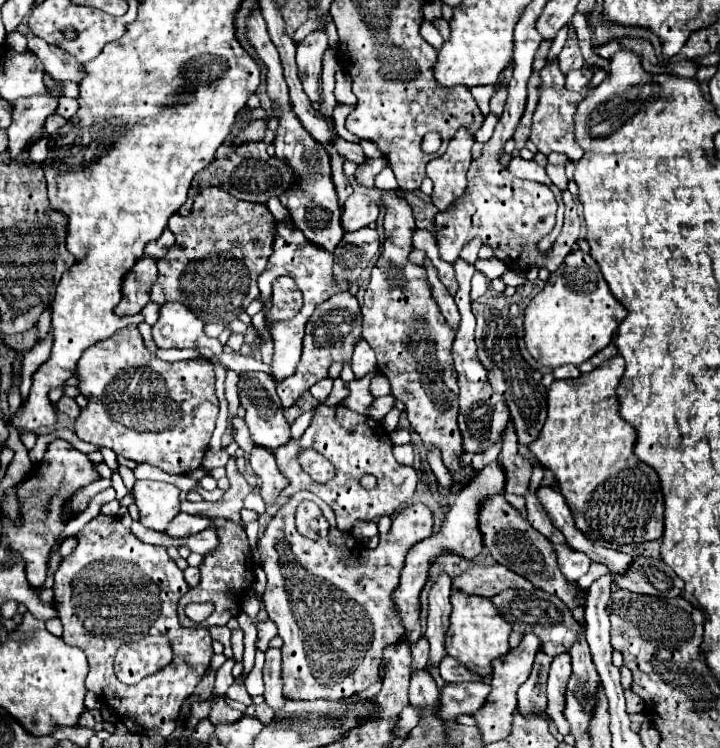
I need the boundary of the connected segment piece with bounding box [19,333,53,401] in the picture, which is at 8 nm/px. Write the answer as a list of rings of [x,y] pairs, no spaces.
[[[48,333],[40,343],[36,344],[33,349],[24,356],[22,364],[22,380],[19,388],[22,401],[24,401],[29,394],[32,384],[32,375],[39,366],[49,358],[52,342],[53,337]]]

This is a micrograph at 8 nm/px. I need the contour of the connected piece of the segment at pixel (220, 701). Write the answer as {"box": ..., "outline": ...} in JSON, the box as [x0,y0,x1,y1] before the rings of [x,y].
{"box":[209,695,241,725],"outline":[[[225,695],[217,697],[213,703],[211,703],[211,711],[209,711],[209,721],[213,725],[219,725],[219,723],[235,723],[241,719],[241,711],[235,711],[231,709],[227,703],[225,703]]]}

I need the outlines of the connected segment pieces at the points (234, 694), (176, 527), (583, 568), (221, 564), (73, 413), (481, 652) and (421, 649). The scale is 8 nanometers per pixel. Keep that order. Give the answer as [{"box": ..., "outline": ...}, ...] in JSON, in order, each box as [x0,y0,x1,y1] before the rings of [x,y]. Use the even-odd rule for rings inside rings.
[{"box":[227,677,251,705],"outline":[[[237,677],[237,679],[235,679],[235,683],[229,687],[227,697],[229,697],[229,699],[233,699],[233,701],[239,701],[239,703],[251,705],[251,697],[249,697],[249,693],[247,693],[247,691],[245,691],[245,687],[243,687],[241,677]]]},{"box":[167,513,211,537],"outline":[[[179,513],[167,529],[167,535],[171,537],[189,537],[193,533],[201,533],[203,529],[207,529],[211,525],[211,521],[203,515],[189,515],[189,513]]]},{"box":[553,543,591,582],"outline":[[[567,543],[565,545],[553,545],[553,551],[557,555],[557,563],[559,563],[561,573],[569,582],[577,582],[588,572],[591,559],[585,553],[573,551]]]},{"box":[179,521,253,627],"outline":[[[227,521],[227,527],[219,529],[219,539],[221,539],[219,547],[213,553],[205,555],[205,561],[201,565],[201,583],[197,587],[191,587],[187,591],[187,595],[181,597],[181,601],[179,601],[179,621],[185,627],[195,627],[197,625],[195,621],[191,621],[185,615],[185,605],[189,605],[189,603],[207,603],[207,601],[215,603],[215,613],[211,617],[207,617],[205,621],[201,621],[199,627],[227,625],[227,621],[231,617],[239,615],[241,599],[253,585],[253,563],[251,563],[251,551],[249,551],[245,531],[239,525],[235,525],[233,521]],[[227,591],[235,591],[235,599],[227,597]]]},{"box":[57,397,79,419],"outline":[[[63,397],[59,403],[57,403],[57,411],[65,411],[71,419],[77,419],[77,415],[79,415],[79,405],[75,403],[75,399],[71,399],[71,397]]]},{"box":[447,593,511,677],"outline":[[[451,593],[453,613],[451,625],[447,631],[447,653],[461,661],[467,669],[479,673],[481,677],[489,677],[493,671],[493,661],[505,657],[509,653],[509,633],[511,625],[497,613],[497,607],[491,599],[469,595],[469,593]]]},{"box":[409,637,429,671],"outline":[[[419,637],[409,647],[411,647],[411,657],[413,657],[413,671],[423,669],[427,665],[427,657],[429,657],[429,643],[427,643],[427,639]]]}]

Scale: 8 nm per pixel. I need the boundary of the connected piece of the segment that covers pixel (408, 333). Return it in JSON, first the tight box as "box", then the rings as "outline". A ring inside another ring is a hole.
{"box":[363,191,473,483],"outline":[[[383,191],[383,201],[385,241],[363,297],[363,339],[377,353],[377,371],[389,379],[391,395],[405,403],[409,423],[419,433],[425,449],[441,449],[443,463],[449,469],[453,483],[459,483],[467,475],[473,475],[473,469],[471,465],[459,465],[463,455],[457,425],[459,387],[451,357],[455,333],[433,301],[431,289],[425,281],[425,269],[409,261],[413,233],[417,229],[411,207],[407,201],[399,199],[395,191]]]}

